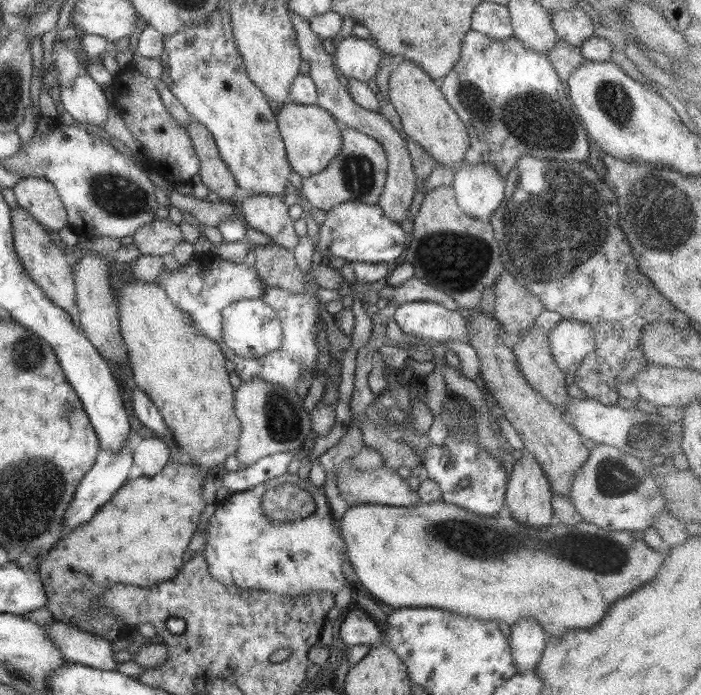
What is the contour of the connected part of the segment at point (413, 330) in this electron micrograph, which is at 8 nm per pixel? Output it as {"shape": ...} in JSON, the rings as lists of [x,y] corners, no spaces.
{"shape":[[[429,301],[399,305],[392,316],[405,334],[424,340],[426,344],[459,340],[467,342],[467,325],[461,310],[450,311]]]}

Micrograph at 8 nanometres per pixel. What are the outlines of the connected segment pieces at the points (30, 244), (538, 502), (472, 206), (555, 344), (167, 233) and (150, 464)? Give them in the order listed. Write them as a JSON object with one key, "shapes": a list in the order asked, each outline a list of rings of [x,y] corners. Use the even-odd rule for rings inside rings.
{"shapes":[[[[21,206],[11,207],[9,214],[11,215],[12,245],[25,272],[45,297],[68,313],[76,304],[72,268],[67,256],[50,240],[47,230]]],[[[524,451],[522,457],[515,460],[512,471],[506,479],[504,495],[505,506],[509,511],[510,518],[521,525],[530,528],[542,528],[550,524],[552,518],[552,490],[541,466],[529,452]]],[[[462,163],[459,170],[453,172],[451,187],[454,190],[456,203],[472,219],[487,220],[495,212],[505,194],[504,178],[488,163]]],[[[561,319],[547,332],[547,340],[557,368],[572,376],[585,355],[595,349],[593,330],[577,320]]],[[[167,217],[154,218],[149,224],[140,226],[132,234],[132,238],[139,255],[156,257],[170,253],[175,245],[183,240],[179,226],[173,224]]],[[[158,436],[145,437],[135,444],[131,456],[132,462],[141,468],[143,477],[155,476],[171,460],[169,449]]]]}

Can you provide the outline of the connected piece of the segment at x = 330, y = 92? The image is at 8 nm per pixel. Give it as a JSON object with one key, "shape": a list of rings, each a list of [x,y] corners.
{"shape":[[[288,11],[288,18],[294,30],[298,50],[300,51],[300,60],[307,60],[309,65],[309,78],[316,87],[317,105],[325,109],[335,119],[335,123],[338,124],[340,130],[343,130],[343,128],[359,130],[359,132],[366,134],[369,138],[373,138],[373,140],[380,144],[386,155],[387,166],[384,189],[381,191],[381,195],[379,195],[377,205],[382,210],[385,218],[394,221],[395,224],[397,224],[397,221],[405,220],[407,208],[411,204],[411,197],[419,186],[415,180],[415,173],[413,173],[413,167],[411,167],[408,151],[404,146],[404,135],[398,132],[392,126],[392,123],[385,120],[379,113],[365,110],[353,102],[346,86],[339,84],[330,56],[323,50],[322,41],[313,35],[308,20],[295,16],[291,11]]]}

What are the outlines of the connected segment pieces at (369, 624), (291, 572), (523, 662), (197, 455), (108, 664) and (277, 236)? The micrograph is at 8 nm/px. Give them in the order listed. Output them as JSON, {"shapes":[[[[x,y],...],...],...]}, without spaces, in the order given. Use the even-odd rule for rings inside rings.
{"shapes":[[[[361,609],[349,611],[339,626],[339,639],[347,649],[363,644],[375,648],[381,643],[381,633],[380,624]]],[[[285,473],[250,490],[234,492],[225,502],[215,506],[215,513],[206,526],[205,548],[201,552],[215,581],[243,589],[267,589],[289,597],[313,591],[335,594],[348,586],[341,574],[341,560],[345,559],[345,552],[338,528],[338,511],[329,507],[324,498],[324,486],[316,488],[308,478],[301,479],[297,474]],[[283,483],[311,494],[315,510],[310,516],[279,525],[262,516],[261,496],[269,486],[276,488]]],[[[533,617],[519,618],[510,629],[508,640],[516,674],[533,671],[537,661],[541,660],[548,636]]],[[[131,279],[124,282],[116,300],[120,335],[128,351],[128,362],[135,387],[141,389],[157,407],[175,444],[185,450],[202,471],[221,465],[230,454],[235,455],[240,432],[239,419],[233,410],[234,393],[225,370],[225,356],[213,340],[195,332],[187,316],[175,308],[165,292],[154,283]]],[[[56,621],[45,626],[44,632],[51,644],[61,650],[61,656],[67,662],[104,671],[117,670],[119,662],[111,656],[112,642]]],[[[257,194],[241,198],[235,201],[236,208],[247,225],[271,239],[272,244],[279,245],[292,251],[296,244],[300,244],[301,239],[293,229],[293,220],[287,214],[288,207],[281,197],[275,195]]]]}

